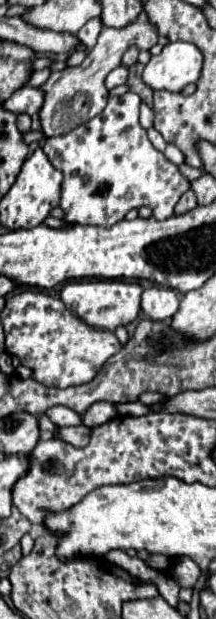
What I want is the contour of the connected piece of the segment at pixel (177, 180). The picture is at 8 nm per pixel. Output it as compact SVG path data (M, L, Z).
M132 91L120 95L120 97L110 97L108 105L100 115L90 119L84 125L78 125L76 129L58 135L58 137L48 137L44 143L44 153L52 161L56 169L64 173L64 183L62 183L62 199L60 207L66 213L66 221L72 225L102 225L110 227L118 221L124 219L124 215L130 209L140 209L140 207L150 207L156 219L168 219L174 215L174 205L178 203L180 195L190 189L190 181L180 175L178 165L170 163L164 153L156 151L146 135L146 129L138 123L138 107L140 107L140 97Z

